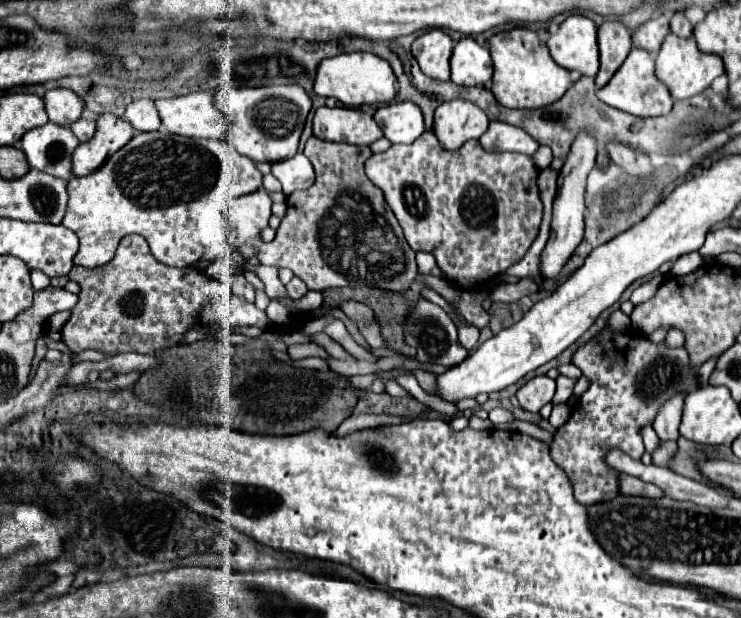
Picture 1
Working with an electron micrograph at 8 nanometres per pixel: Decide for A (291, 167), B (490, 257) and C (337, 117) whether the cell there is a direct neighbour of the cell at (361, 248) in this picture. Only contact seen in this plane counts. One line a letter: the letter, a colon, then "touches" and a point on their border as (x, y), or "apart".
A: touches (314, 175)
B: touches (388, 205)
C: touches (340, 142)

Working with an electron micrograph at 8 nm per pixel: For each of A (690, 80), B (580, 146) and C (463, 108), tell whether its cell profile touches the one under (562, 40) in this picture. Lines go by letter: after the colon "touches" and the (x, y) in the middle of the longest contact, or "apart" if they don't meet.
A: apart
B: apart
C: apart

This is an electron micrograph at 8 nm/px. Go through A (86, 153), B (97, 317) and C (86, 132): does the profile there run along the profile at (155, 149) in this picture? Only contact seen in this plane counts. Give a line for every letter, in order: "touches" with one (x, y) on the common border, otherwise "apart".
A: touches (106, 160)
B: touches (150, 251)
C: apart

